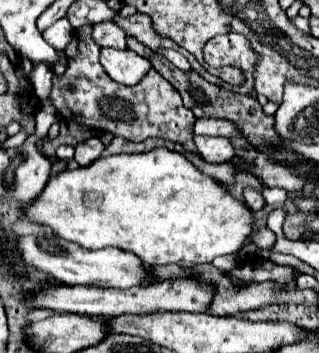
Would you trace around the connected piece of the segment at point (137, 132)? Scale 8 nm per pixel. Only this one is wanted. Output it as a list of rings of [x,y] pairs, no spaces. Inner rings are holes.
[[[84,25],[74,31],[72,41],[64,49],[68,57],[68,69],[62,75],[54,75],[52,79],[50,101],[58,115],[64,121],[76,121],[96,131],[110,131],[116,137],[124,137],[126,141],[138,143],[148,137],[162,137],[184,145],[184,149],[190,153],[196,153],[192,131],[196,117],[182,105],[178,91],[154,69],[150,69],[150,73],[146,73],[146,77],[134,87],[112,81],[100,65],[100,47],[90,35],[92,25]],[[70,85],[74,87],[74,93],[68,91]]]

